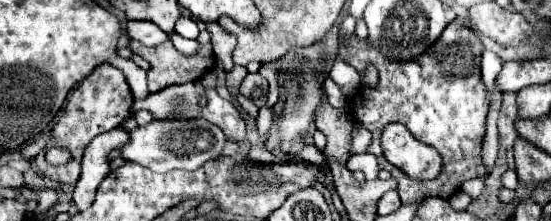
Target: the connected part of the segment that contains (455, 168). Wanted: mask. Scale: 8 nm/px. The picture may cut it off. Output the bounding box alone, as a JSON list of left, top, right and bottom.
[340,23,486,203]

